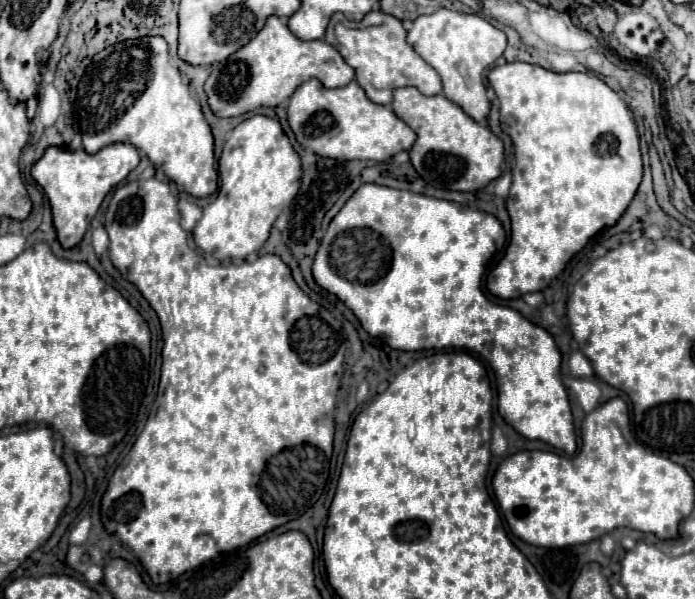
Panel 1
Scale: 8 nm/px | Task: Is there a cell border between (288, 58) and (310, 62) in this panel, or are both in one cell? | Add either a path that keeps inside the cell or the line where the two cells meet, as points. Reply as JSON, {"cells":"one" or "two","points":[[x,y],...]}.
{"cells":"one","points":[[298,66]]}

